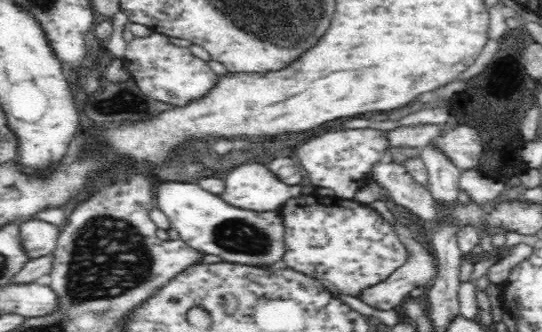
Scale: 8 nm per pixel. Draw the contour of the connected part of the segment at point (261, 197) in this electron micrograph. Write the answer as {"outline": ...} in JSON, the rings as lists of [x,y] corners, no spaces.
{"outline":[[[248,163],[248,165],[240,165],[236,169],[232,169],[226,177],[226,187],[219,195],[226,203],[232,204],[234,207],[242,207],[252,211],[275,211],[279,210],[288,199],[301,196],[304,186],[312,185],[306,182],[302,185],[290,186],[284,181],[276,178],[272,171],[268,171],[264,165],[258,163]]]}

